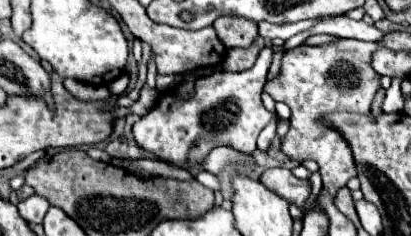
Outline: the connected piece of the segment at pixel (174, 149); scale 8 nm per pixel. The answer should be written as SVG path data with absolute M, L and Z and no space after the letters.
M266 46L253 68L245 72L217 70L209 76L199 76L189 98L181 98L177 88L165 90L151 112L133 124L133 138L139 148L177 168L201 166L215 146L231 146L247 154L253 152L259 132L275 118L261 102L261 90L267 82L272 54L271 46Z

